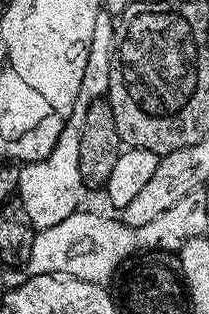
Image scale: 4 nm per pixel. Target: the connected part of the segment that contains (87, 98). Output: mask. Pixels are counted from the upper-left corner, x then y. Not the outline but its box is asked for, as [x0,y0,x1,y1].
[17,16,115,230]

